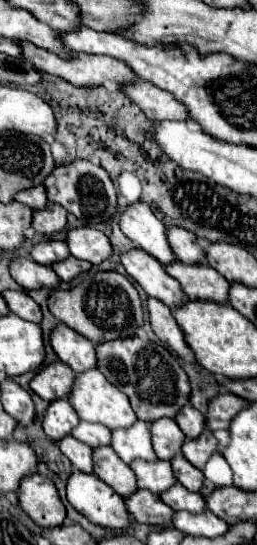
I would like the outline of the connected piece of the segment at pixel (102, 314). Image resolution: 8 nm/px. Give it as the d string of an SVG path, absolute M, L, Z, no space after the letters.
M95 271L93 275L83 277L73 289L55 289L49 297L49 311L95 345L135 335L143 327L143 305L137 289L117 271Z

